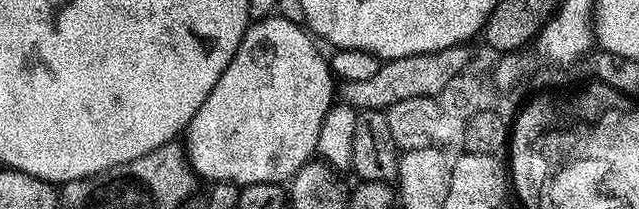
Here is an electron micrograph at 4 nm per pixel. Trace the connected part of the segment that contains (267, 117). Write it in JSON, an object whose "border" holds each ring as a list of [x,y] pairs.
{"border":[[[268,17],[252,22],[248,26],[246,33],[241,37],[241,45],[237,45],[237,53],[233,53],[233,61],[221,73],[217,85],[209,93],[209,97],[197,109],[193,121],[187,126],[185,132],[185,141],[189,150],[190,158],[194,166],[203,174],[209,176],[210,180],[222,181],[224,183],[238,183],[246,185],[248,183],[281,183],[286,184],[292,180],[298,173],[299,167],[306,165],[307,161],[316,154],[315,146],[317,145],[317,133],[321,133],[321,121],[329,113],[329,109],[336,102],[337,97],[337,80],[331,74],[330,62],[315,48],[316,40],[302,26],[298,27],[291,19],[275,19]]]}

